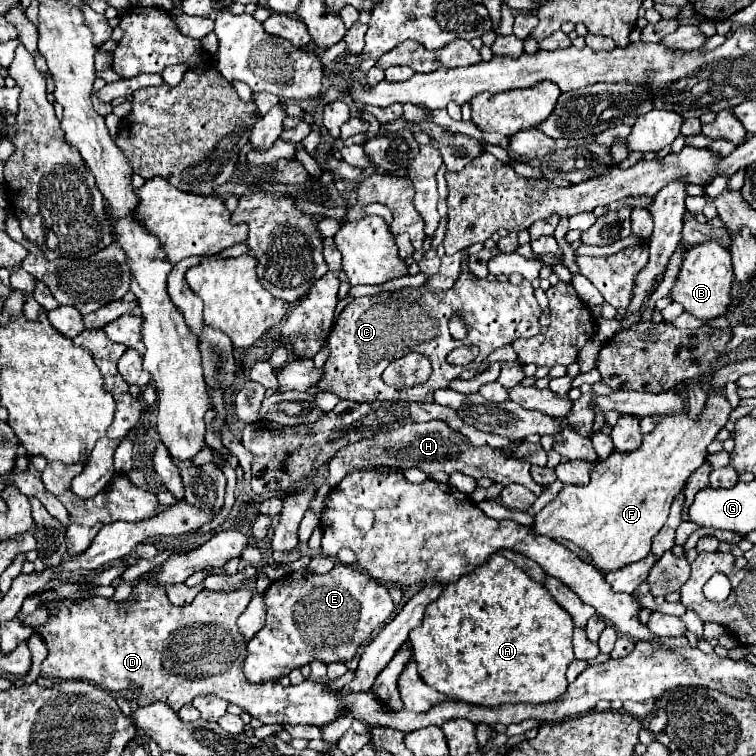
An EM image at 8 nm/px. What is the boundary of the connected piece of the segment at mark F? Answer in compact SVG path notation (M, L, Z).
M709 396L699 422L691 420L685 412L675 416L665 416L655 426L653 432L643 436L643 444L635 452L629 452L629 454L611 452L607 460L599 462L593 468L591 482L587 486L565 484L563 490L557 494L557 498L551 500L541 512L535 514L535 522L533 526L529 526L531 532L539 536L547 536L551 540L573 542L577 548L585 550L591 556L593 566L601 572L613 572L631 562L645 558L651 550L653 536L663 528L667 520L673 498L683 490L685 480L701 466L701 462L705 462L707 446L715 440L717 432L727 424L729 412L731 412L731 406L727 398Z

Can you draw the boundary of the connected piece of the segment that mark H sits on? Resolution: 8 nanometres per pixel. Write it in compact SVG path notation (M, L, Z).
M431 420L427 424L413 424L413 426L401 426L397 430L389 430L385 434L379 434L375 438L369 440L361 440L355 442L343 450L339 450L333 460L329 462L329 478L327 484L329 486L337 486L337 482L341 482L343 476L347 476L353 470L373 470L373 468L395 468L395 470L407 470L407 468L419 468L427 474L435 474L435 472L445 472L445 474L453 474L453 472L461 472L473 478L481 478L487 476L493 482L501 482L501 484L523 484L525 488L529 488L531 492L535 492L535 496L539 496L543 492L543 486L535 484L529 468L531 464L525 462L525 458L517 458L515 450L521 442L511 442L505 448L493 450L493 448L477 448L473 446L461 432L449 428L447 422L441 420Z

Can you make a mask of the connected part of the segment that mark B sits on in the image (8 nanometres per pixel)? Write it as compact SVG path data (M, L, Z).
M707 242L687 248L677 276L677 284L671 290L671 298L673 302L681 304L685 312L693 314L699 320L715 320L729 314L731 286L733 286L733 266L729 258L729 250L725 250L717 242Z

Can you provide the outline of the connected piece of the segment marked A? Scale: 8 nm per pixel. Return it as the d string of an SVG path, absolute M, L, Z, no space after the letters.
M493 554L485 566L479 566L475 572L465 574L443 588L441 598L425 608L425 618L421 626L411 630L409 640L419 676L425 684L451 700L479 706L519 702L543 704L557 700L567 690L569 682L565 672L575 660L571 648L573 628L573 620L561 606L557 606L557 602L553 602L553 596L545 586L533 582L505 556Z

